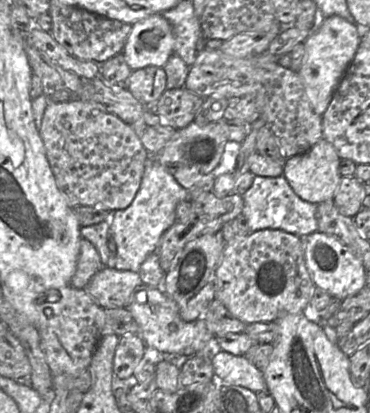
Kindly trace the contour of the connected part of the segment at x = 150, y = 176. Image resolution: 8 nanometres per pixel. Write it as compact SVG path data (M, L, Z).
M149 154L144 164L140 187L132 201L125 209L116 210L111 215L111 225L109 234L115 241L117 253L115 256L109 256L109 262L106 266L117 270L129 270L138 272L145 259L156 251L157 246L163 234L175 223L176 207L179 202L189 199L189 190L182 187L176 179Z

